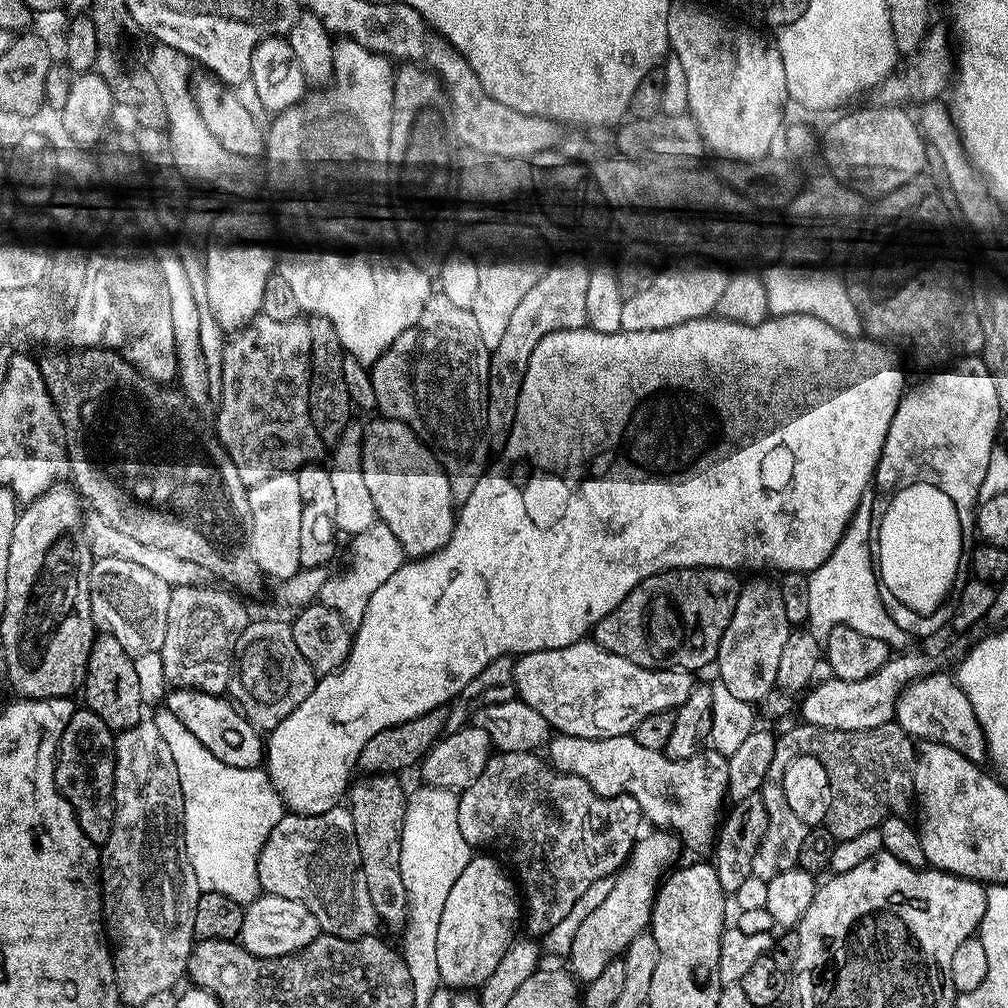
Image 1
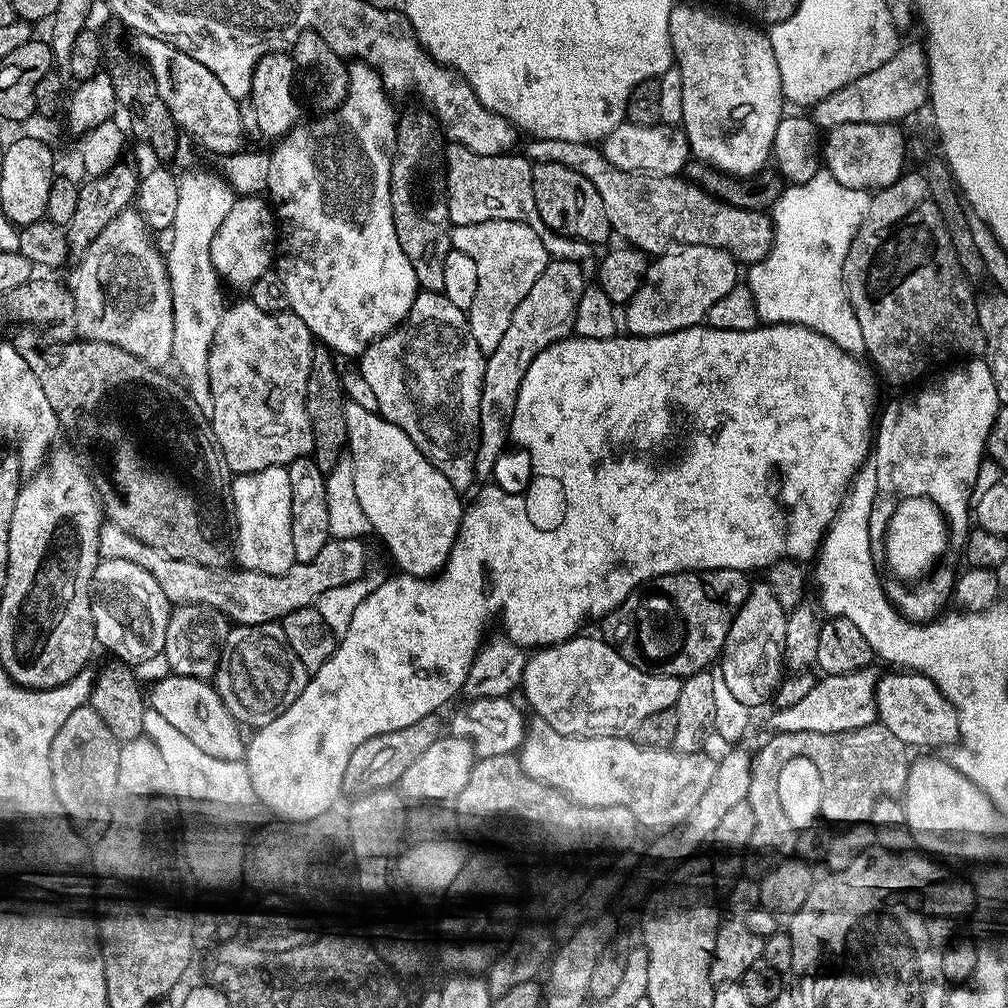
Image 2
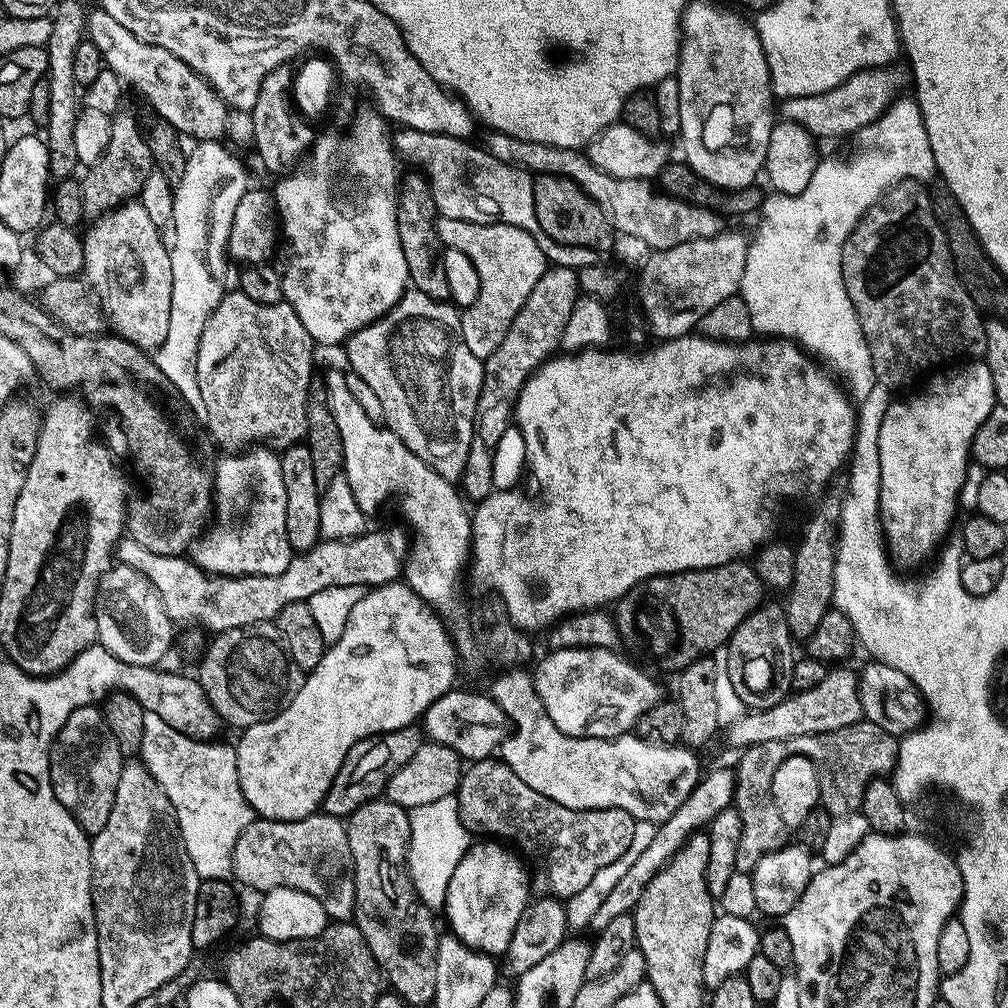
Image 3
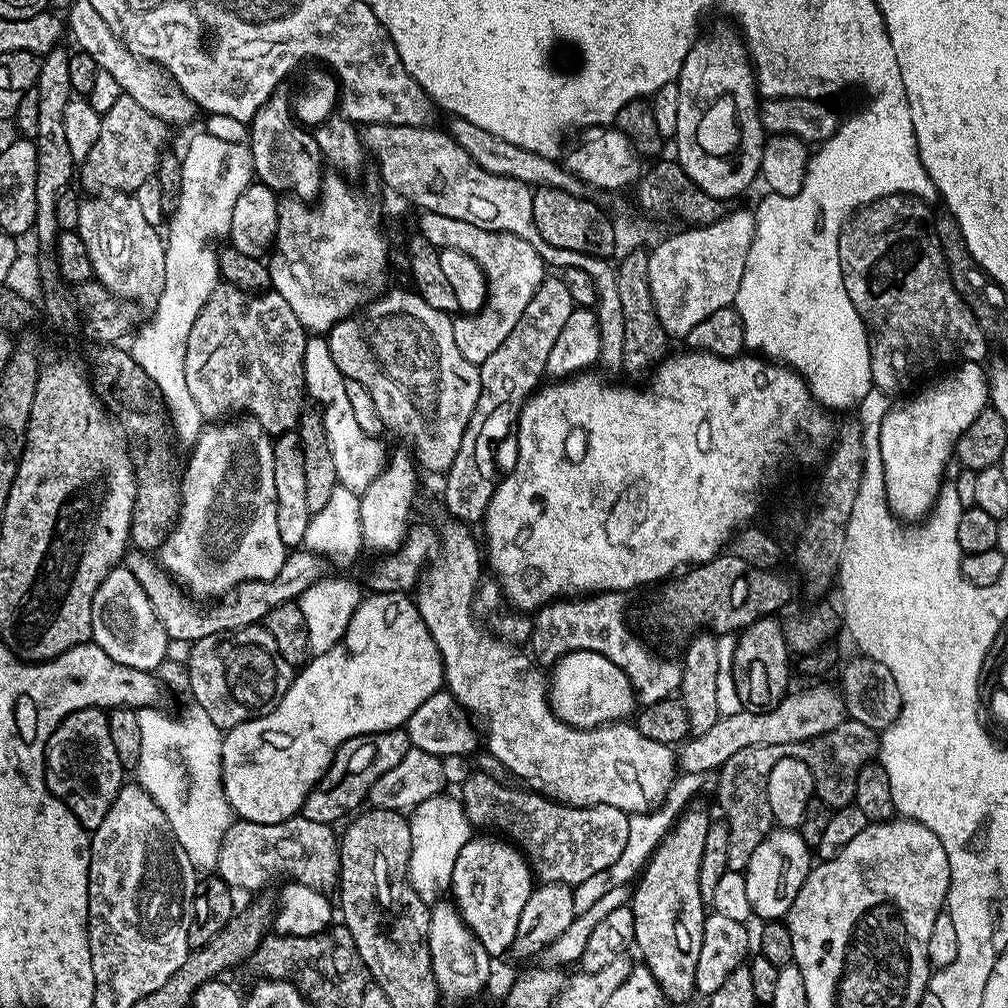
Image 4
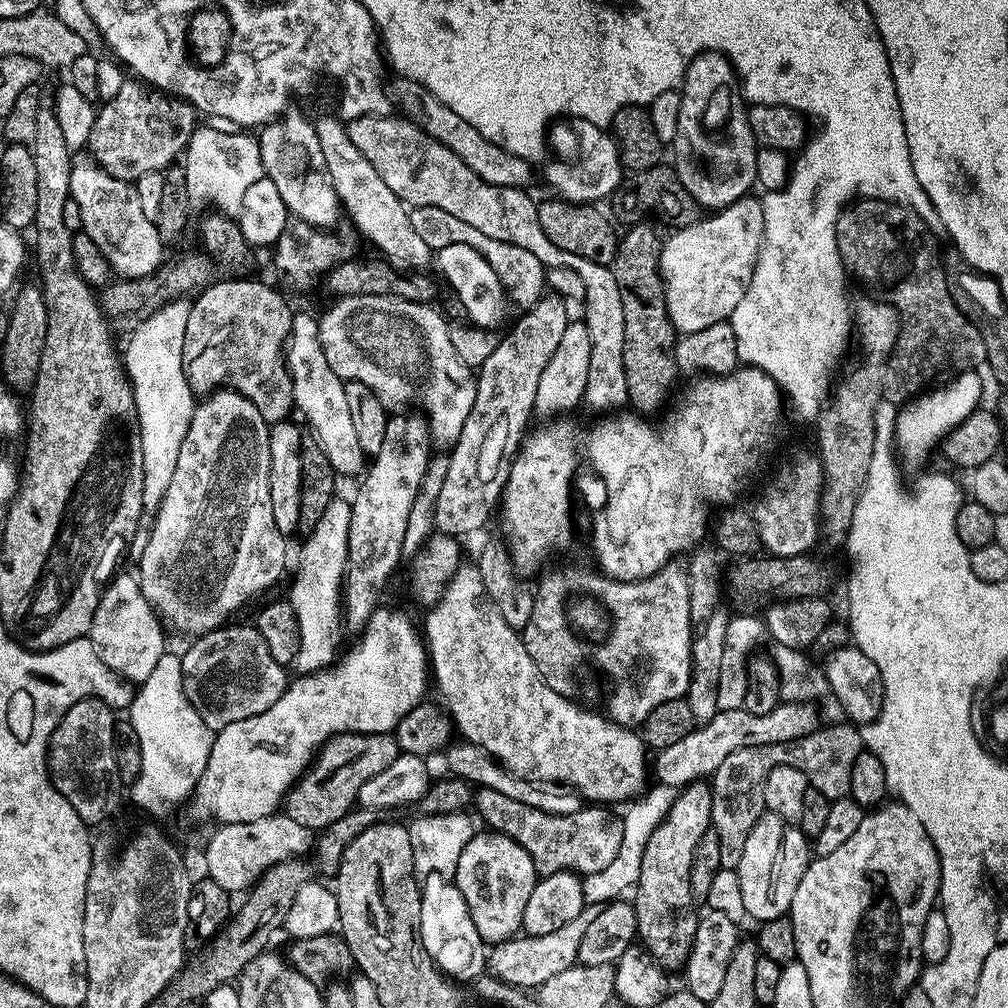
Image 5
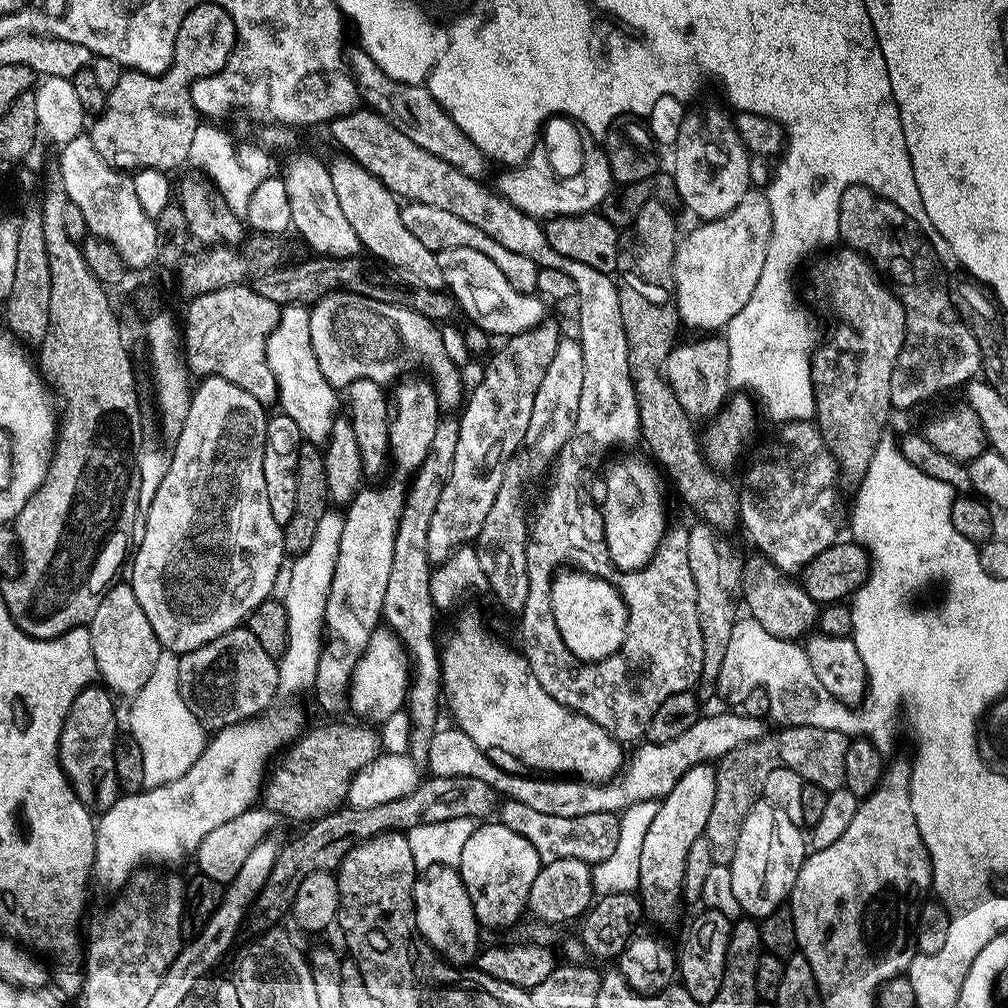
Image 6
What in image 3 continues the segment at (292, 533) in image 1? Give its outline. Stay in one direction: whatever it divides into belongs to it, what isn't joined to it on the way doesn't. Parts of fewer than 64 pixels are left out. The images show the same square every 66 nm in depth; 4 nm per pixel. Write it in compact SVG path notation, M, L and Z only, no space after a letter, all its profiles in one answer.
M252 446L239 454L224 454L219 460L220 457L214 464L214 519L206 534L191 547L192 563L214 576L282 574L290 566L294 553L286 538L286 485L282 482L279 455L271 448Z

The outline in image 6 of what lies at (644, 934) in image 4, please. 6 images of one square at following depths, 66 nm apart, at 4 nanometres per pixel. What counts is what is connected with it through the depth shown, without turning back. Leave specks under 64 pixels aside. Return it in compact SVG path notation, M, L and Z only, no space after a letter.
M711 763L690 766L690 770L686 770L678 782L674 782L674 790L670 790L670 794L666 794L660 801L658 814L654 814L650 830L646 830L638 865L638 895L647 919L649 916L656 924L672 924L680 916L686 854L690 854L690 846L704 836L710 810L714 810L715 789L716 769Z

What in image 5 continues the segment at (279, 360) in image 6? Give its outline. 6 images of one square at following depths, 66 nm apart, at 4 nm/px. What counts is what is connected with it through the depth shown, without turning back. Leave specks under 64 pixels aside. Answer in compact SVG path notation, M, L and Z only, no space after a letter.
M297 311L292 317L292 335L288 337L286 345L286 363L288 372L292 376L292 402L297 413L308 419L309 428L320 444L320 448L326 454L333 470L339 477L361 475L366 466L364 451L358 445L358 436L355 433L354 424L351 421L350 406L346 403L345 381L334 374L326 360L326 354L322 351L320 340L319 321L315 315L308 312Z

